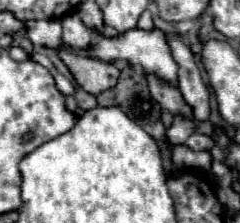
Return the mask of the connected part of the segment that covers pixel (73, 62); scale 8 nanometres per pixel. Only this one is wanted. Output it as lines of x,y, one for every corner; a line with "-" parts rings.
60,51
60,57
66,63
66,67
72,71
78,85
92,95
98,95
114,87
114,83
118,83
120,69
116,63
104,63
100,59
80,57
68,51

